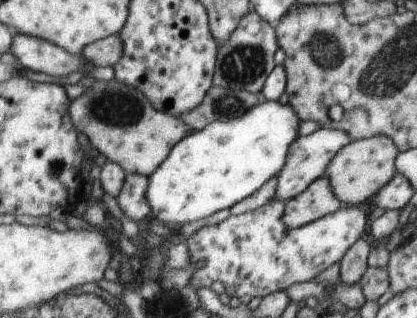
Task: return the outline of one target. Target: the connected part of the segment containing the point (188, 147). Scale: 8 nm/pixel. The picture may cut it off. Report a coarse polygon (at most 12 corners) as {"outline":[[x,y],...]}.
{"outline":[[262,97],[192,130],[147,177],[176,230],[255,193],[298,138]]}

